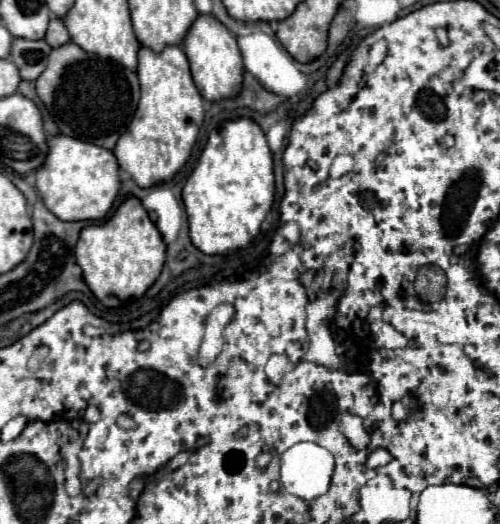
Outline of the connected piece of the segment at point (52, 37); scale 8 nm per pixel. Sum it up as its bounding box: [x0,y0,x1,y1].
[44,17,70,47]

